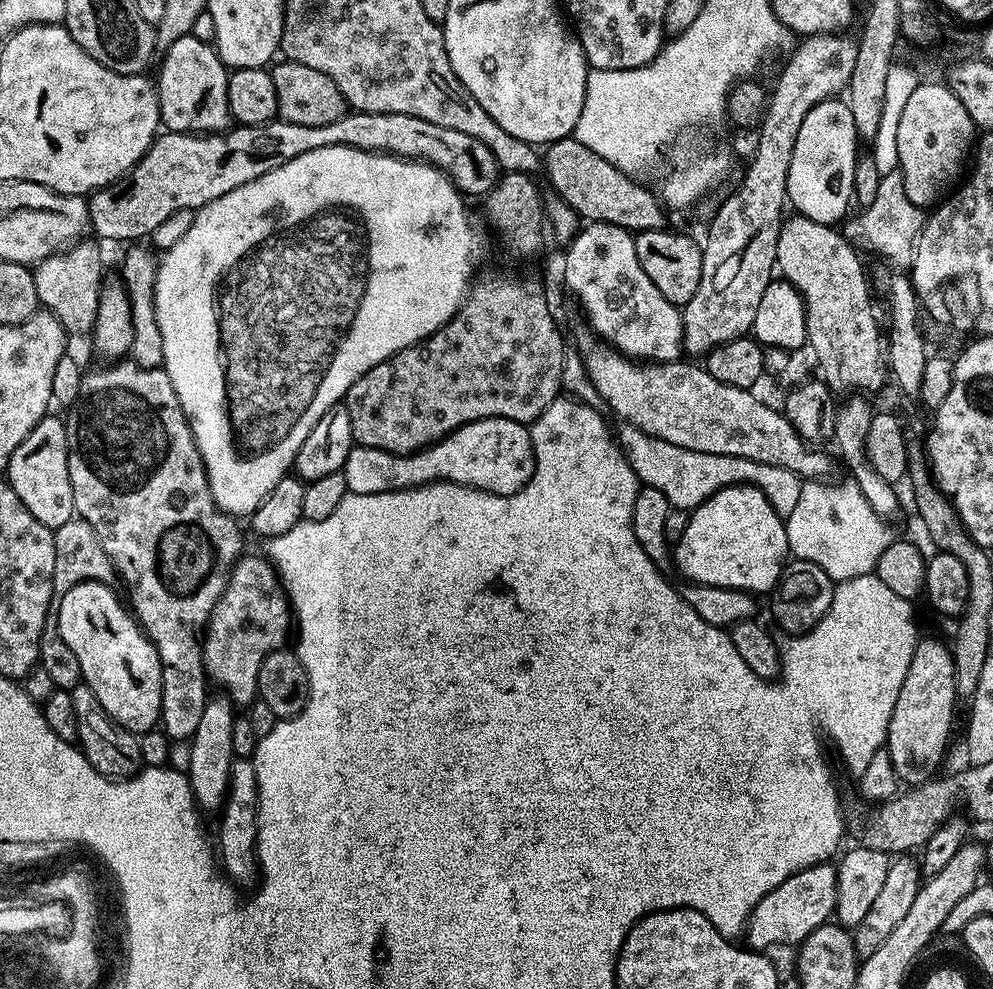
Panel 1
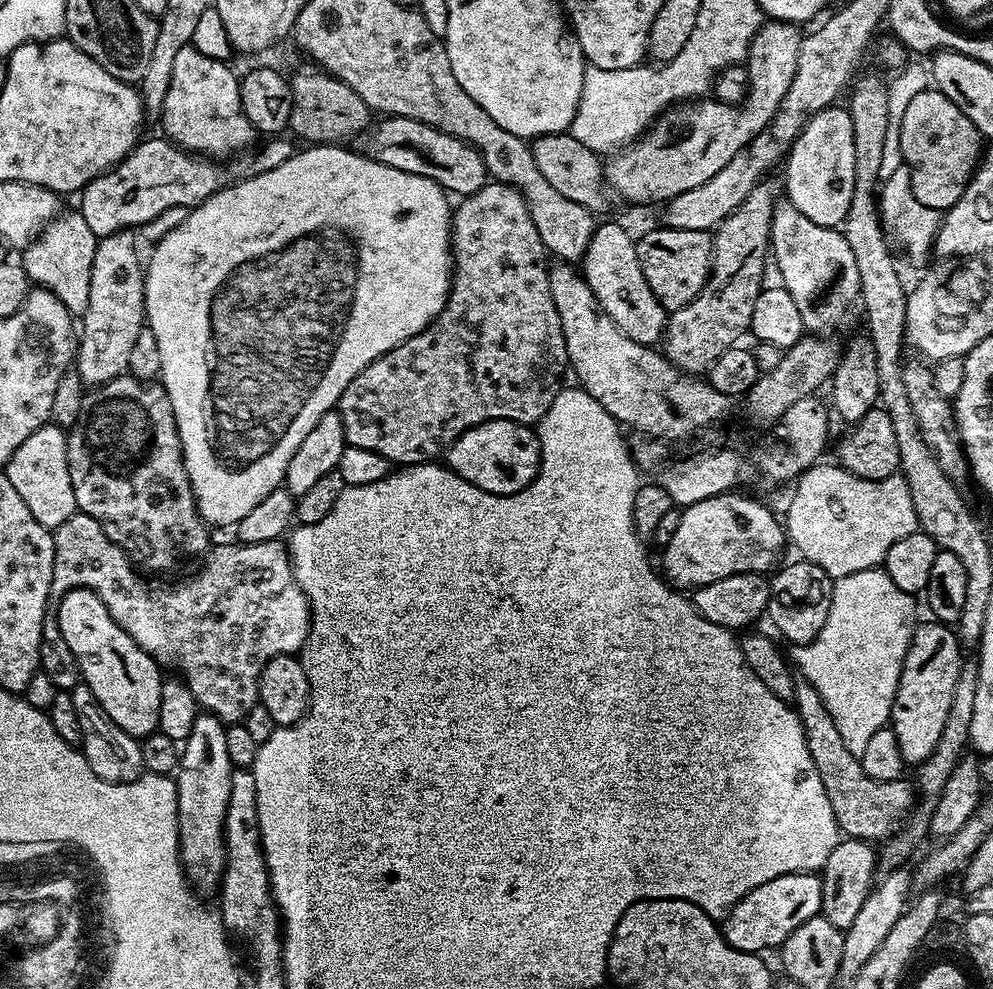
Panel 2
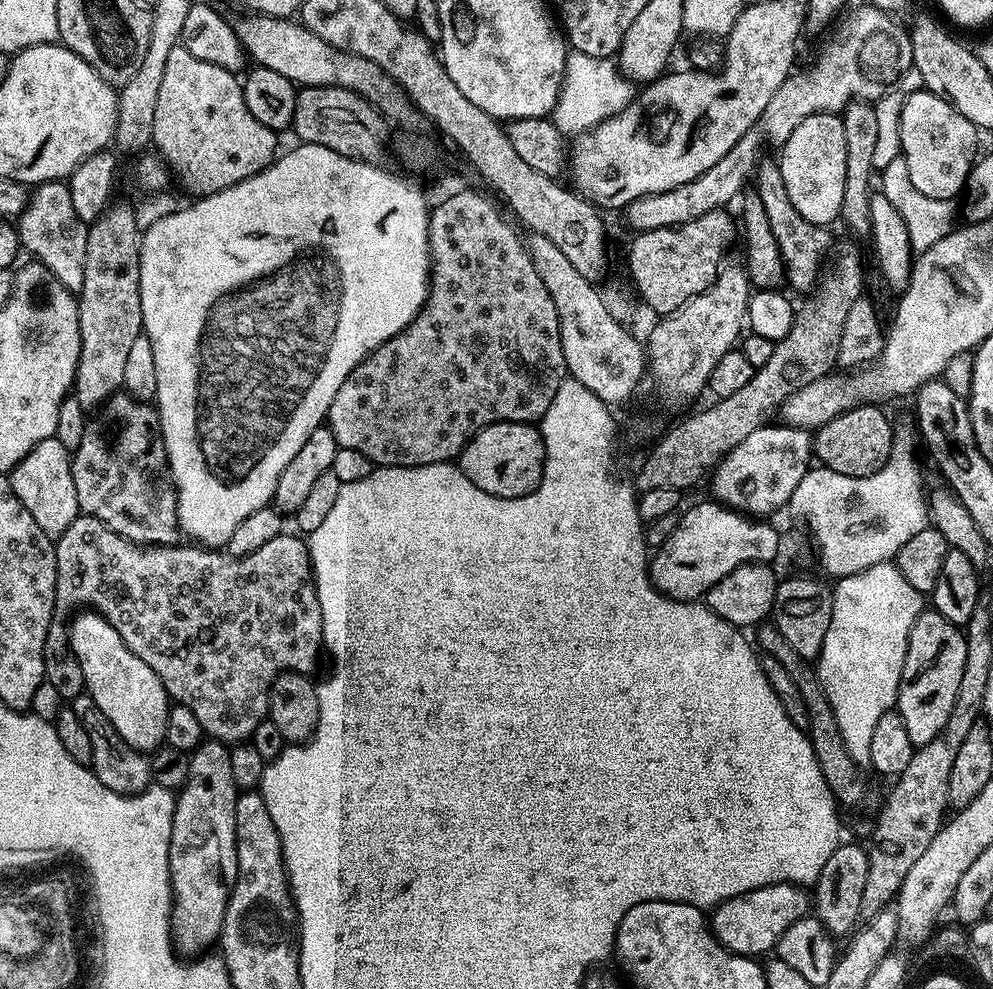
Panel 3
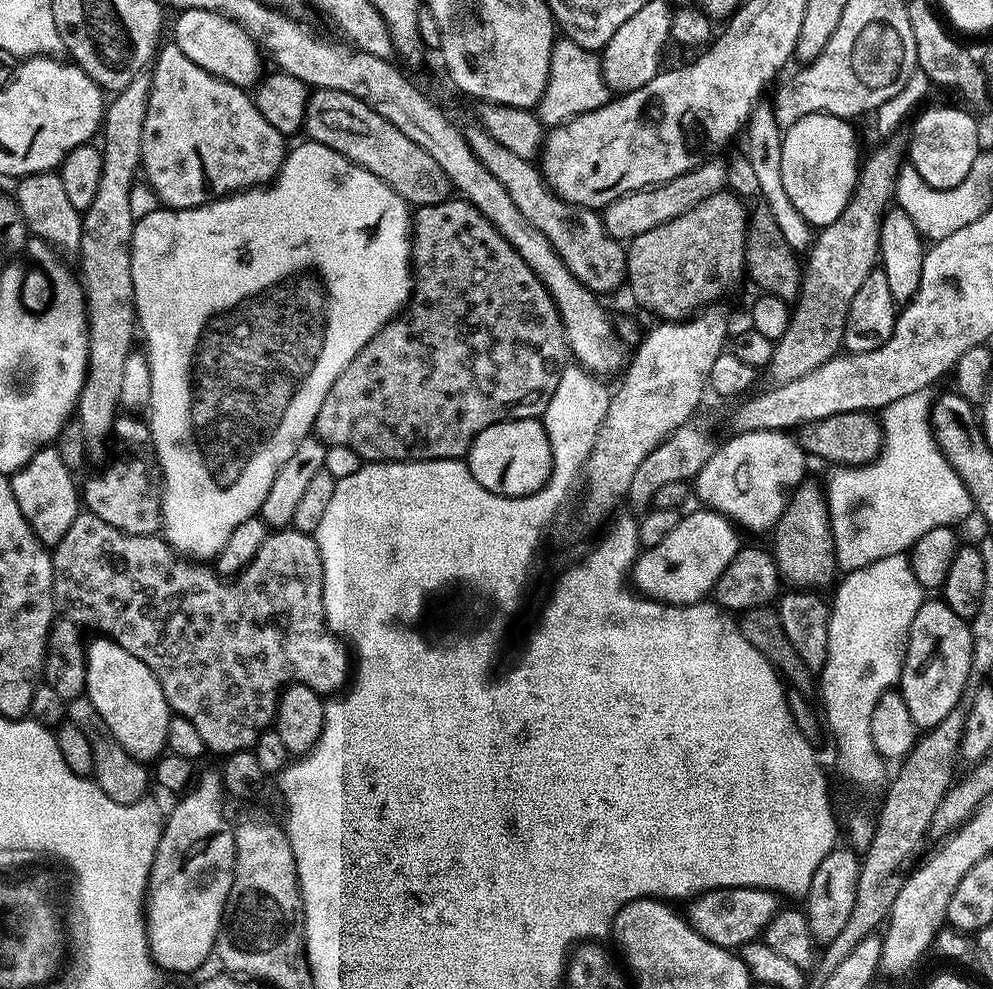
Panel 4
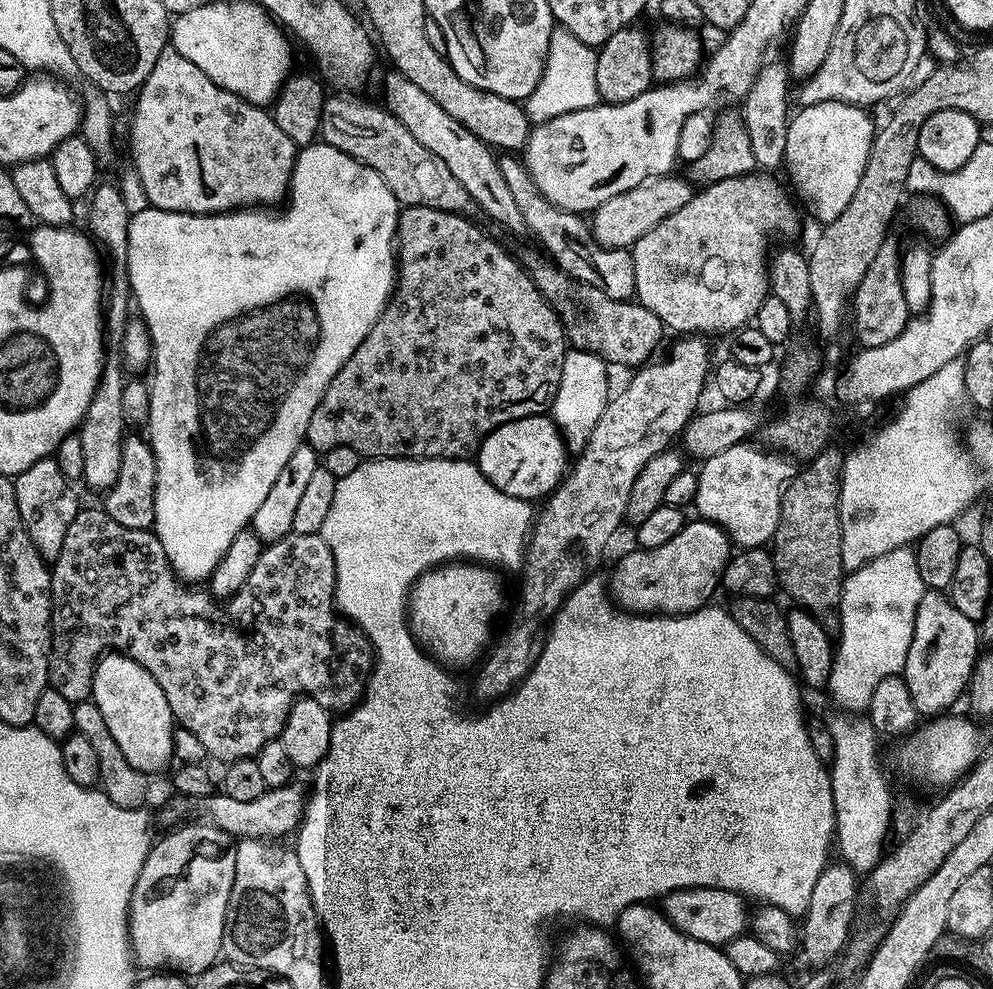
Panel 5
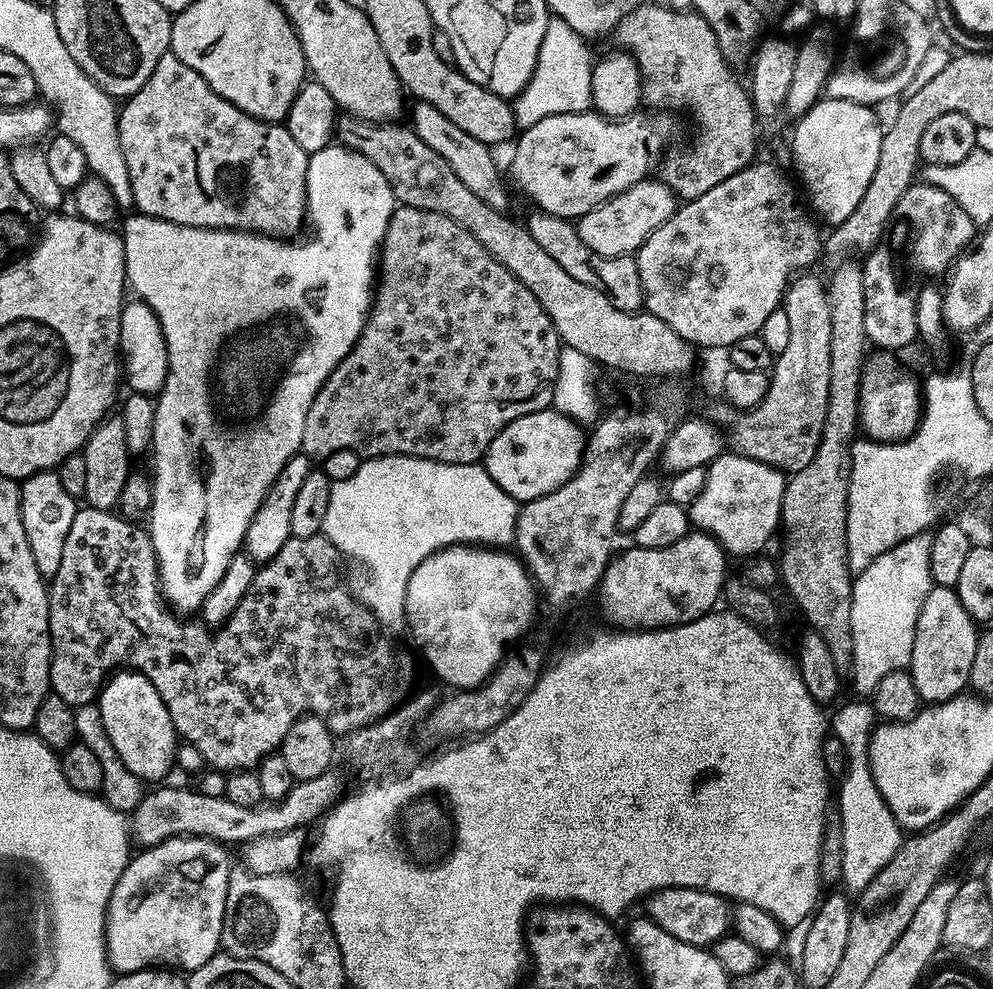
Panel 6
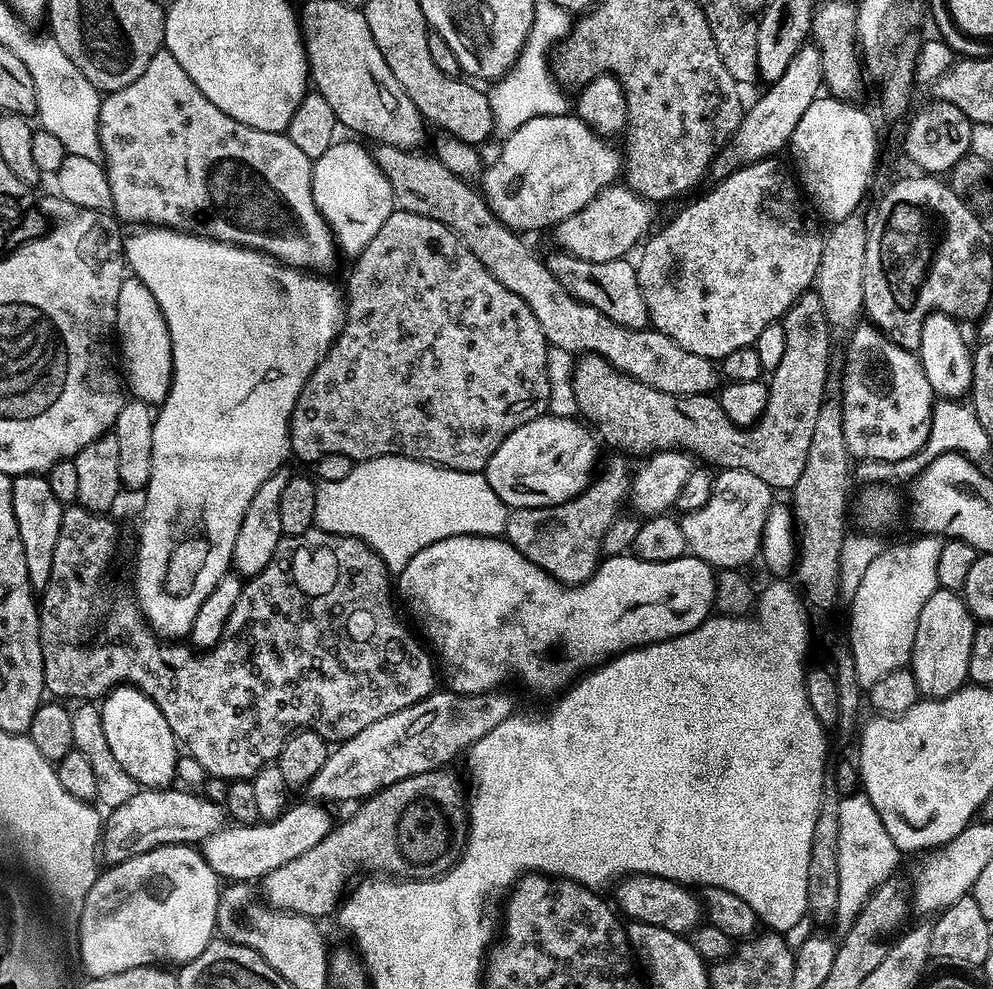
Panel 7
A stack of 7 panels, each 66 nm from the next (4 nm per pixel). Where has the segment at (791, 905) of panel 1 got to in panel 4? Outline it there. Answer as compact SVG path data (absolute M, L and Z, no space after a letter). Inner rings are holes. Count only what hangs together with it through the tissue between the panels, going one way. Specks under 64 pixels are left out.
M709 887L686 911L688 925L702 938L729 950L743 949L751 940L759 940L764 935L768 923L778 911L778 896L766 888L717 888Z

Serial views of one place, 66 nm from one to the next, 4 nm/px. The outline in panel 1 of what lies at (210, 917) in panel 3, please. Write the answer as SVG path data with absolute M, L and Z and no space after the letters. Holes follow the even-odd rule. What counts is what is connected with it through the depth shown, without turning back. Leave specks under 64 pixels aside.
M213 695L206 702L206 710L202 710L202 719L198 722L198 730L194 730L189 743L190 766L187 778L192 787L192 797L201 809L219 809L228 794L228 775L232 769L234 755L231 748L231 734L237 713L227 695Z

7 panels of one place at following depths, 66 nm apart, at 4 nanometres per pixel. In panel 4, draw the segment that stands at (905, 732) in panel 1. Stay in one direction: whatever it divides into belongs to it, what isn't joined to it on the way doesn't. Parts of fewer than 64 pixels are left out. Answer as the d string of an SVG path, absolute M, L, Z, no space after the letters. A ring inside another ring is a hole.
M925 599L920 609L914 614L914 622L908 631L908 647L904 650L904 665L900 668L898 691L906 702L906 710L916 724L917 729L929 730L938 726L960 704L960 691L970 679L971 671L971 632L969 621L954 614L943 599Z

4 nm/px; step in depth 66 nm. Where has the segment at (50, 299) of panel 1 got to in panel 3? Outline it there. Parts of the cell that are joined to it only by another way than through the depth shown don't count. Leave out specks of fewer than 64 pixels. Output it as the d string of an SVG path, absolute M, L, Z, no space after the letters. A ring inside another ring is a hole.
M51 180L35 185L31 189L28 205L18 217L18 231L21 249L25 253L28 251L33 261L43 264L48 274L62 282L66 290L79 294L82 290L82 278L86 278L88 224L78 218L74 211L67 183Z

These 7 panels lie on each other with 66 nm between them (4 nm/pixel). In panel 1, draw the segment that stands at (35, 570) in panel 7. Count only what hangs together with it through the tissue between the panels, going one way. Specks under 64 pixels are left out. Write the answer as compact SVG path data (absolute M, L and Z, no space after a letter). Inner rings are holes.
M55 414L40 419L22 438L22 446L10 454L6 479L8 484L22 498L22 506L42 522L42 526L56 529L76 516L74 490L70 486L70 466L68 465L68 439L64 429L65 421Z

